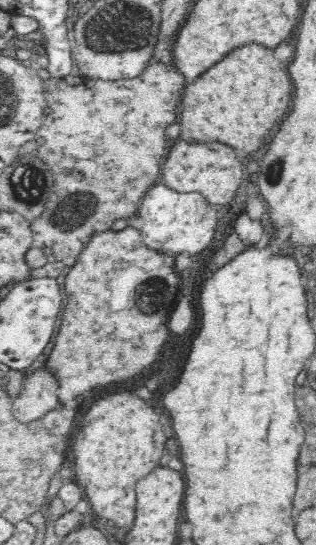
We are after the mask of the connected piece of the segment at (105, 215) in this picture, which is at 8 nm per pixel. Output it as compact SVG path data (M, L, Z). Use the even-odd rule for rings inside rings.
M152 62L151 64L153 66L149 66L139 77L133 79L117 81L88 80L77 86L71 86L63 79L52 77L43 84L46 105L51 108L52 112L51 114L44 115L44 118L41 120L41 126L39 126L37 136L35 137L37 149L34 155L43 161L45 165L49 166L51 168L50 171L55 176L53 193L51 194L50 202L47 202L45 212L43 212L41 218L32 221L30 224L33 231L32 246L39 248L49 247L53 254L55 254L56 260L65 263L67 266L75 266L79 254L83 252L83 248L87 248L87 244L89 244L93 234L110 230L109 228L111 228L113 222L127 220L127 218L131 218L133 214L136 214L139 206L143 204L145 194L151 188L155 188L155 182L160 180L159 174L163 174L163 162L167 162L167 158L171 154L171 144L169 144L169 138L167 138L165 130L167 130L167 126L171 126L179 118L179 110L177 108L179 108L179 102L183 98L183 90L185 90L187 83L176 68L171 66L173 63Z

